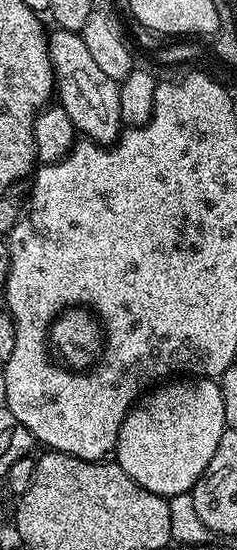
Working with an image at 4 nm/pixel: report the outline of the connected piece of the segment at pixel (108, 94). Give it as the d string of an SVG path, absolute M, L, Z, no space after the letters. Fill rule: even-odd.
M51 30L50 60L54 70L56 99L72 117L72 125L79 136L99 145L109 145L118 140L124 128L120 117L119 80L108 77L98 68L95 59L88 54L88 45L84 45L77 31Z

